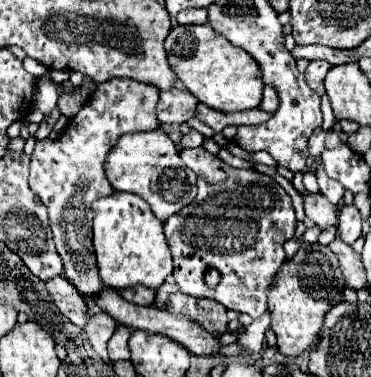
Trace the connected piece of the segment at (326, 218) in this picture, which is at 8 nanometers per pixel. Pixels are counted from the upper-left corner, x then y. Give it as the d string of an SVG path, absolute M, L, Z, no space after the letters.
M307 193L303 201L305 201L305 213L307 213L307 217L313 219L317 227L321 227L321 229L337 227L337 223L339 223L337 217L335 217L337 207L331 205L327 201L327 197L323 197L321 193L317 193L317 195Z

